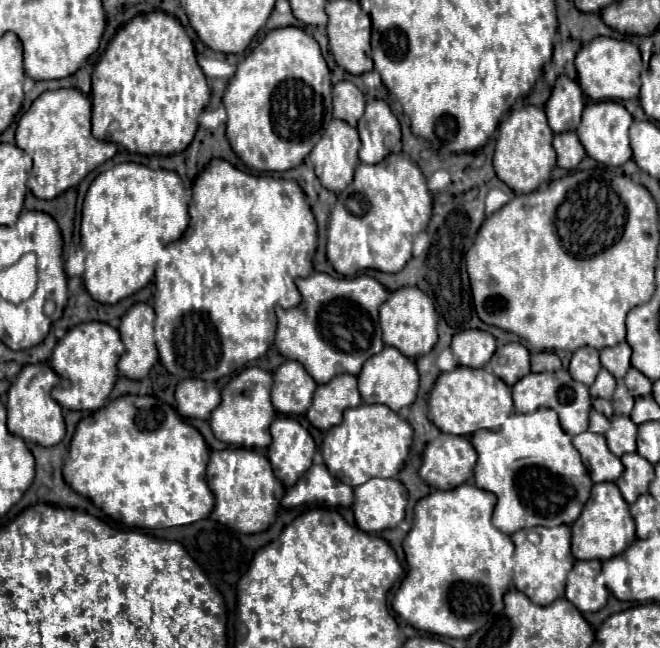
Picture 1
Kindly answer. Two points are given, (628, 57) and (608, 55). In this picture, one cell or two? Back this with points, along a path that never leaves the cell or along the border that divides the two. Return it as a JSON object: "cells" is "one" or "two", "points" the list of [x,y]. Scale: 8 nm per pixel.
{"cells":"one","points":[[613,66]]}

